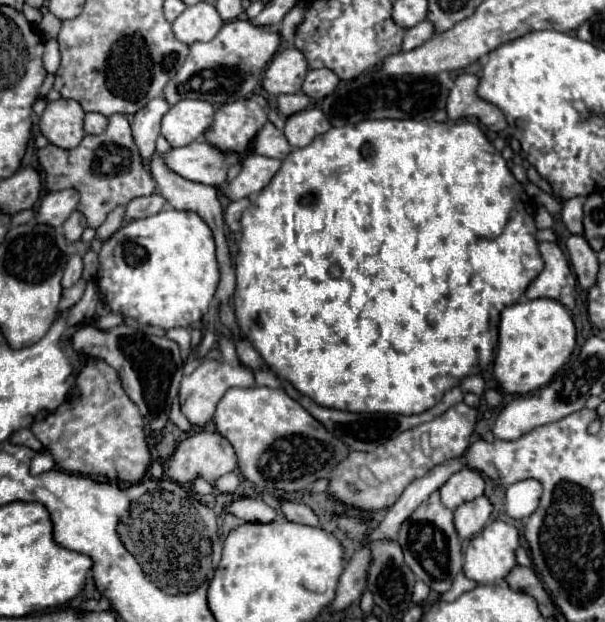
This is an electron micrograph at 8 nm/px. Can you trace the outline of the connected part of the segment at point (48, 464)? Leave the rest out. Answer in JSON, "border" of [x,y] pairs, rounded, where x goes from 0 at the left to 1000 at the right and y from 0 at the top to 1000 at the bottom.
{"border":[[[78,723],[61,727],[58,736],[55,736],[55,743],[51,743],[51,759],[55,759],[55,762],[68,762],[68,759],[78,759],[78,756],[84,756],[84,752],[91,752],[88,733],[84,733]]]}

